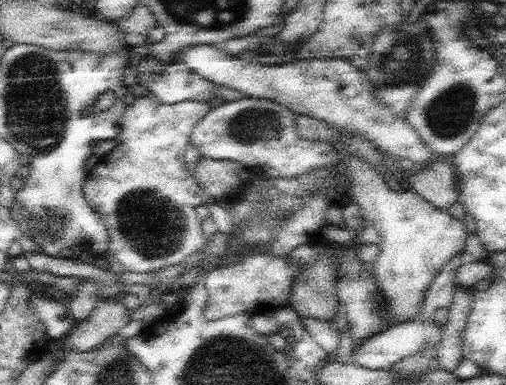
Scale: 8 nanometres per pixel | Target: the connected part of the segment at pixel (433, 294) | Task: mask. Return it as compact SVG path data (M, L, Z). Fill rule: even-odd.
M455 261L452 265L444 265L442 269L438 272L438 275L435 277L435 280L430 284L428 291L426 292L425 302L422 308L422 311L419 313L418 319L435 319L434 311L438 308L447 307L449 308L453 304L453 297L456 289L456 277L451 275L451 268L457 263Z

